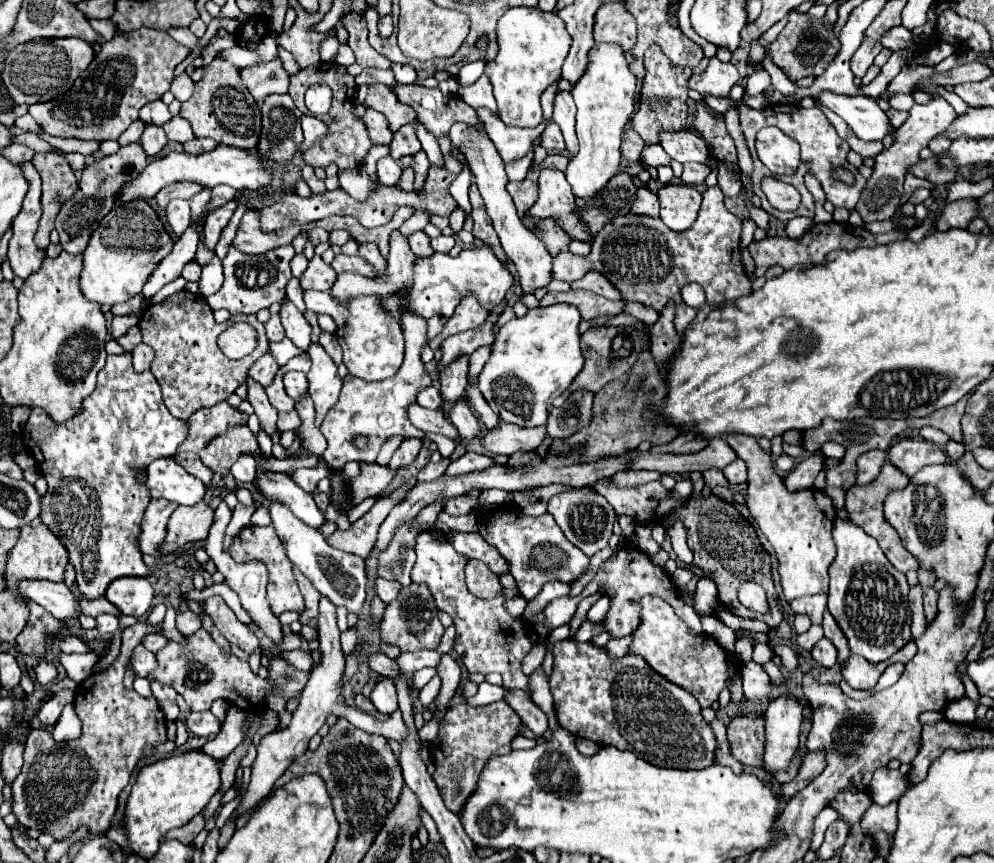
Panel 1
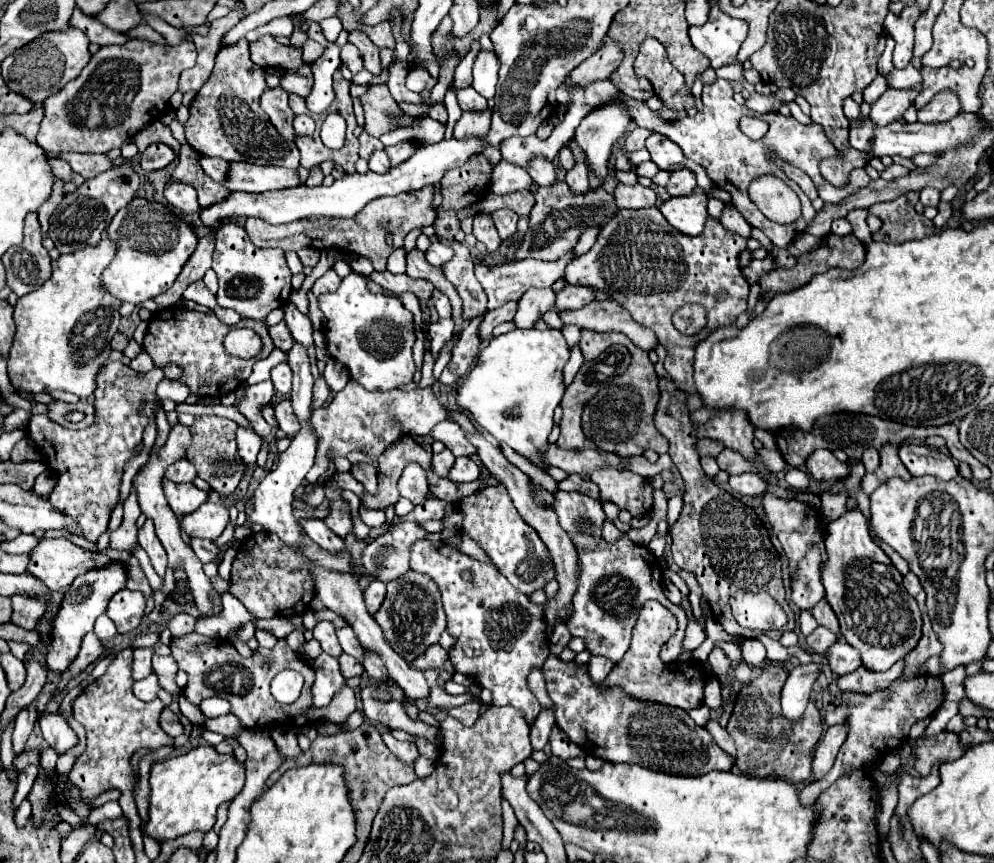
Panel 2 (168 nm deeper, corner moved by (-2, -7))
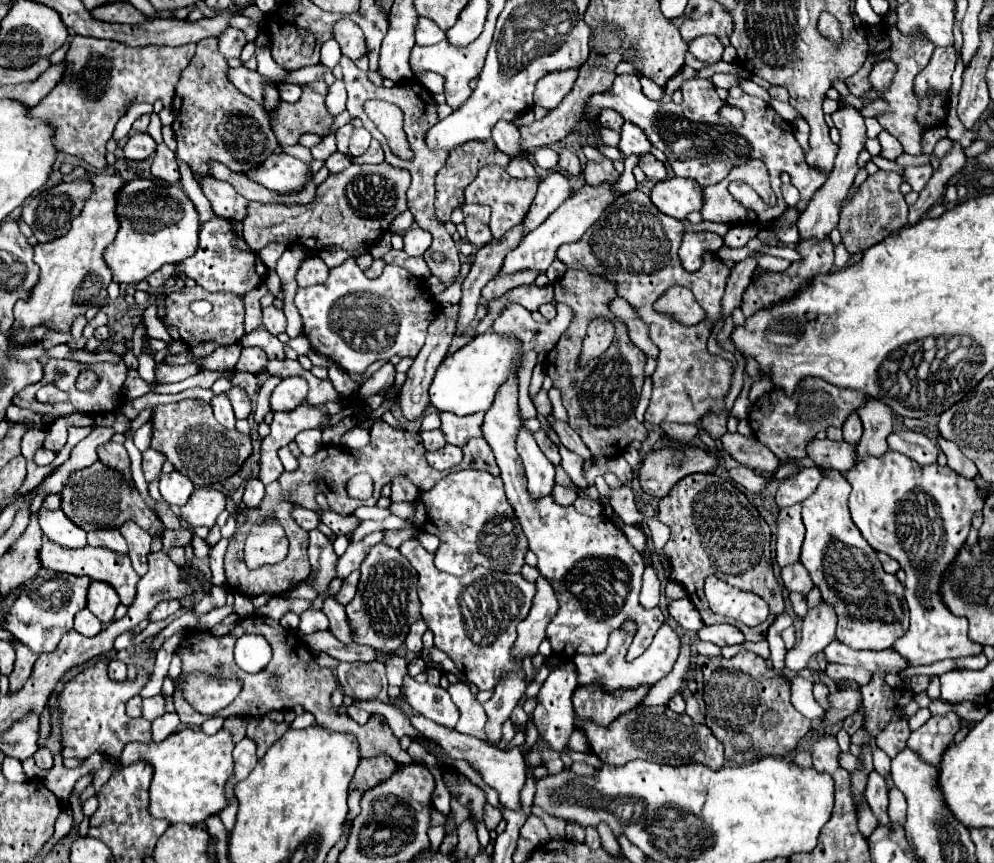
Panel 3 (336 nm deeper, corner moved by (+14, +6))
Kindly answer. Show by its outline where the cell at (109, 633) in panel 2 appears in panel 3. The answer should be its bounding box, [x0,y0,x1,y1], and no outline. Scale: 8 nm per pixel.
[74,608,102,636]

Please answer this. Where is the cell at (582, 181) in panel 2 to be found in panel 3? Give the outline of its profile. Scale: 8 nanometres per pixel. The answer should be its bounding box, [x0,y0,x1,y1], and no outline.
[524,172,570,234]

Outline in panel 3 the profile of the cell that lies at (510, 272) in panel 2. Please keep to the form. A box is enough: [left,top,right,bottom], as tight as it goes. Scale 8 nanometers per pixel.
[498,184,614,276]

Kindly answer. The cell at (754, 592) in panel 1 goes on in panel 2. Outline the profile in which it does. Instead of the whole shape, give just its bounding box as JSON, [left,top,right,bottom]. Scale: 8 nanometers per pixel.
[730,591,788,629]

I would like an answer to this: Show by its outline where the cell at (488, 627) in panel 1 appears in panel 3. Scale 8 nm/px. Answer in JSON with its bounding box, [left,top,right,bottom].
[398,538,536,690]

